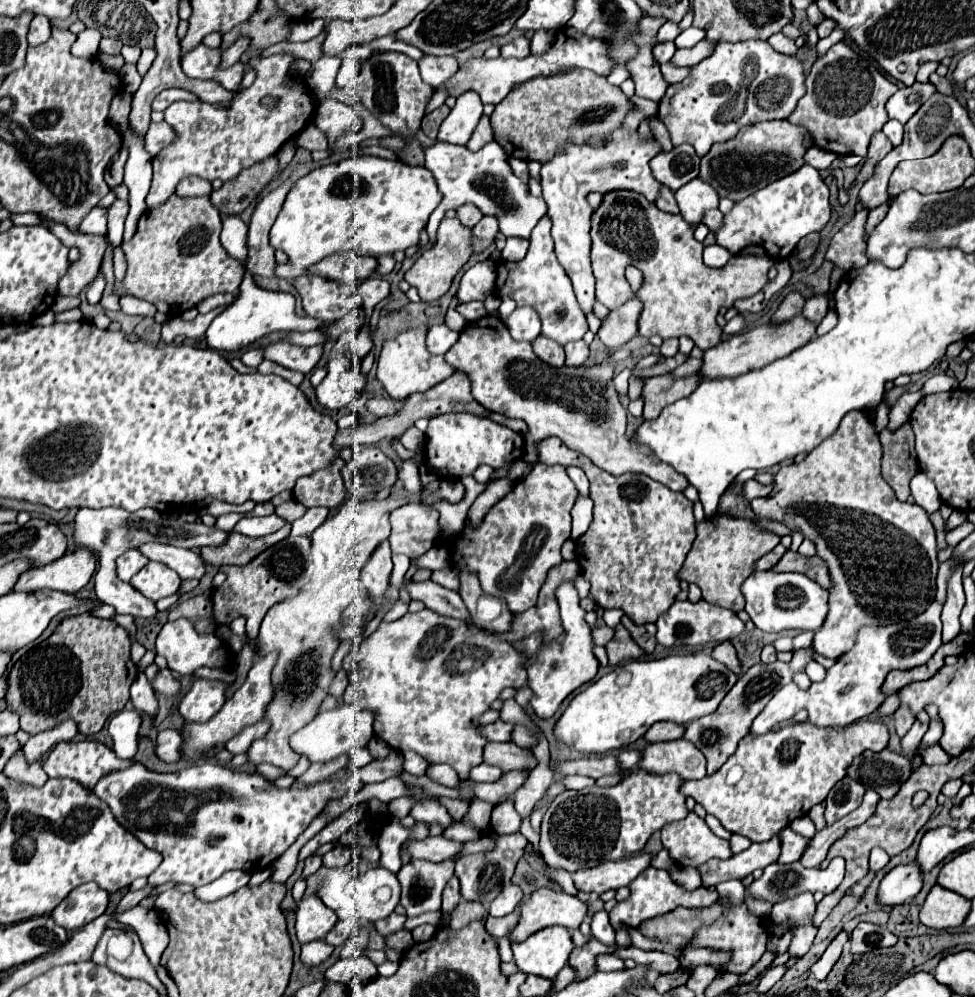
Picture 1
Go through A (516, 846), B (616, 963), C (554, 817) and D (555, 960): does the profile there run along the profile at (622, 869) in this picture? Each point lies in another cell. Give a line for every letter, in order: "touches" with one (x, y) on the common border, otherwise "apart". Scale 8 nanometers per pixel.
A: apart
B: apart
C: touches (606, 862)
D: apart

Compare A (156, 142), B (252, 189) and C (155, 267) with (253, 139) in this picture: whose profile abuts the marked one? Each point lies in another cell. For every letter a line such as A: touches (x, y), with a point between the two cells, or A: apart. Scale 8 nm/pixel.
A: touches (173, 130)
B: touches (249, 166)
C: touches (162, 202)

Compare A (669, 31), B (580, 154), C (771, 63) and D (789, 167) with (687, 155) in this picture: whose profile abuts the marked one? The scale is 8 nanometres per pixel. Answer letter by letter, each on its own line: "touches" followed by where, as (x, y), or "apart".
A: apart
B: touches (651, 169)
C: touches (691, 146)
D: touches (699, 167)

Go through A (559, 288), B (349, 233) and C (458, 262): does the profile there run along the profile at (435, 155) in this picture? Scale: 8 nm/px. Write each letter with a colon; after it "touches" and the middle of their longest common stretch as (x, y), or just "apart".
A: touches (535, 226)
B: touches (435, 207)
C: touches (437, 229)

